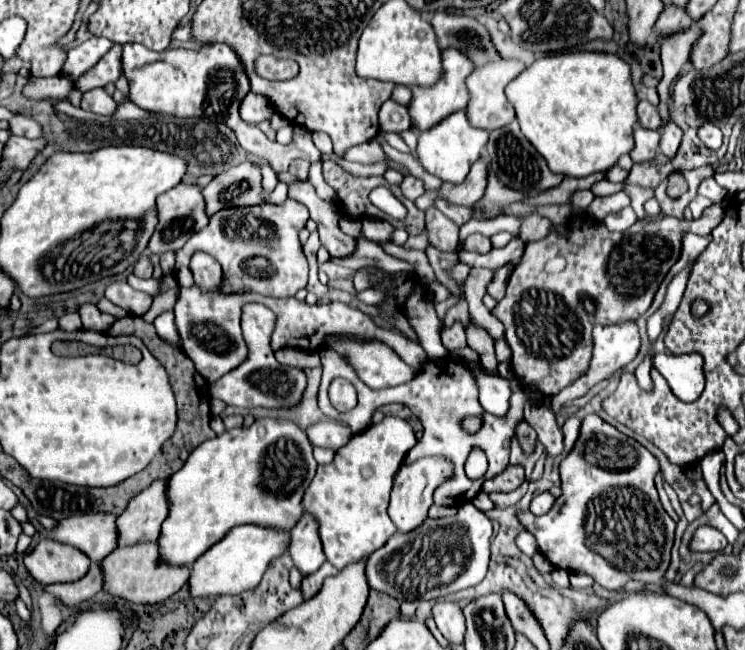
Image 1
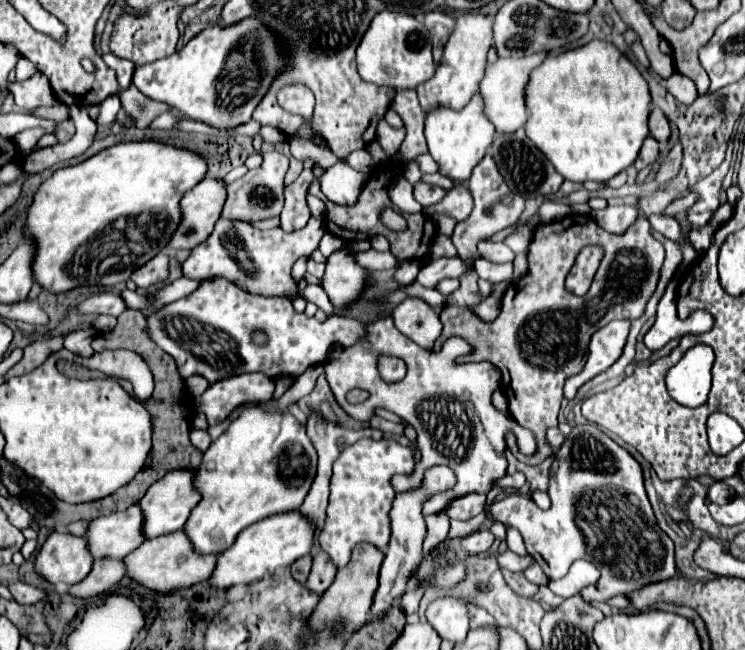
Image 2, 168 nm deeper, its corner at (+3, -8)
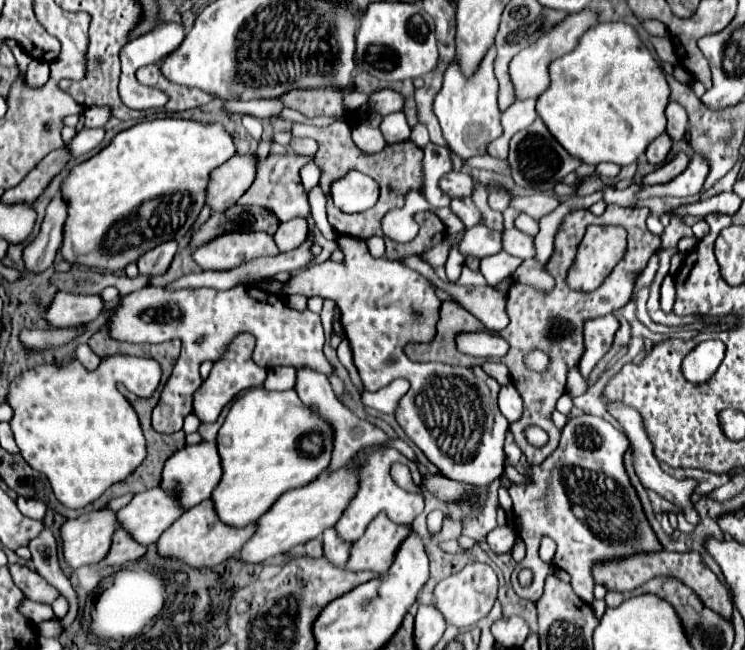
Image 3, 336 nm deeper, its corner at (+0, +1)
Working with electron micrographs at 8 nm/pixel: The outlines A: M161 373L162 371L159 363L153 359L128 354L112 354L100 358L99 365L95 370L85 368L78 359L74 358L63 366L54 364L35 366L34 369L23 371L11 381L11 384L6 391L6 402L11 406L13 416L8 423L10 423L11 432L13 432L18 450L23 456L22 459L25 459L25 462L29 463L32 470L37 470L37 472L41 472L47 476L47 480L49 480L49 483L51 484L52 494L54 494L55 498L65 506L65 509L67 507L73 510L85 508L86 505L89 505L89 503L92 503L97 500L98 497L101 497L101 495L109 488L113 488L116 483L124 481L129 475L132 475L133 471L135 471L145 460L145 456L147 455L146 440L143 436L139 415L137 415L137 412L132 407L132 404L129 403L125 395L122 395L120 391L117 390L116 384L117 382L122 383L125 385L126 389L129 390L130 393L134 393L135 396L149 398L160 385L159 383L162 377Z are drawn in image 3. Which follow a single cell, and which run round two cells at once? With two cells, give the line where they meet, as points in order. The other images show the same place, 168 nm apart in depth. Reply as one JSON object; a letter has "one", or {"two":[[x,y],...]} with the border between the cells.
{"A":"one"}

